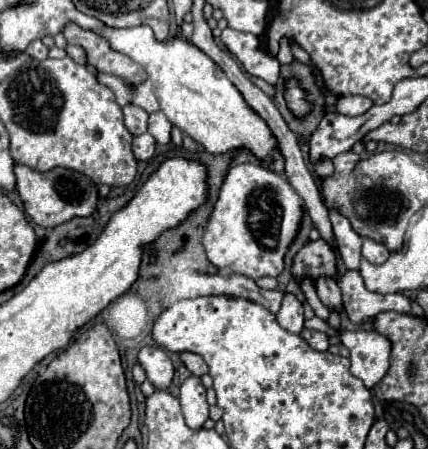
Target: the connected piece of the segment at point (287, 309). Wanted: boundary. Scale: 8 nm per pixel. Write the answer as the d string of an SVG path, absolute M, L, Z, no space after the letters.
M287 293L285 299L283 299L283 303L281 303L281 309L279 309L277 315L275 315L275 319L277 319L277 323L279 323L285 331L289 331L289 333L301 333L303 321L305 321L301 301L299 301L295 295Z

